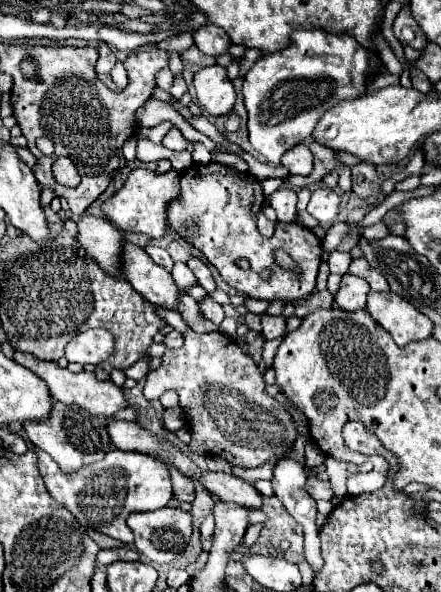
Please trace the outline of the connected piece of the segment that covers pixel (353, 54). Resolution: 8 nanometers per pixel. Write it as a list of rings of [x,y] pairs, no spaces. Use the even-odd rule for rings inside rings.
[[[295,30],[291,42],[283,52],[267,54],[259,58],[253,68],[243,78],[245,108],[249,114],[249,142],[261,152],[273,166],[281,166],[281,158],[287,150],[309,138],[319,122],[319,118],[343,100],[355,100],[367,88],[367,78],[371,76],[371,50],[361,46],[351,34],[339,32],[331,34],[325,30]]]

